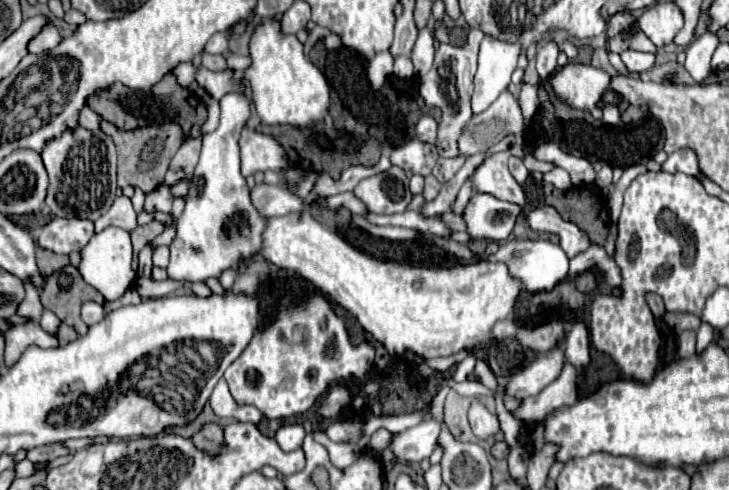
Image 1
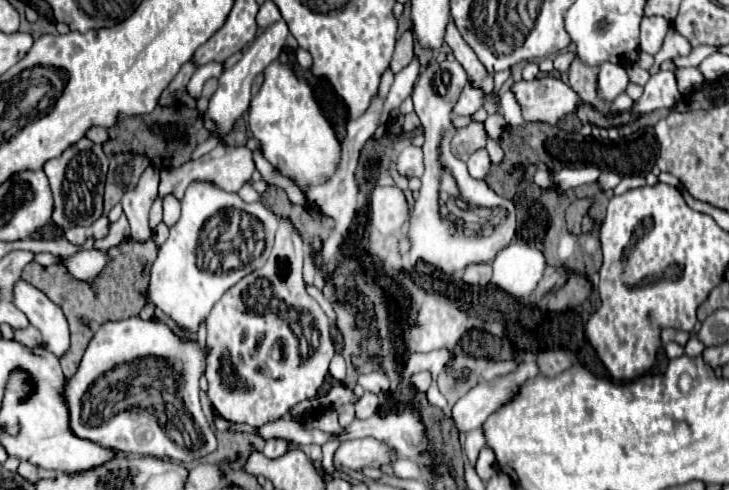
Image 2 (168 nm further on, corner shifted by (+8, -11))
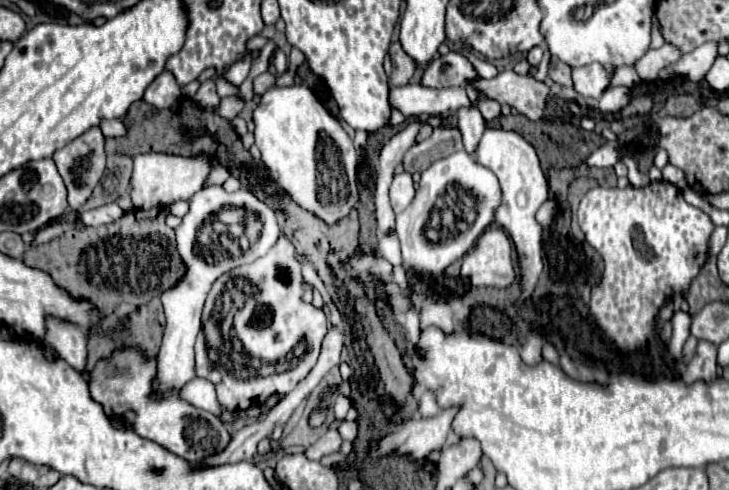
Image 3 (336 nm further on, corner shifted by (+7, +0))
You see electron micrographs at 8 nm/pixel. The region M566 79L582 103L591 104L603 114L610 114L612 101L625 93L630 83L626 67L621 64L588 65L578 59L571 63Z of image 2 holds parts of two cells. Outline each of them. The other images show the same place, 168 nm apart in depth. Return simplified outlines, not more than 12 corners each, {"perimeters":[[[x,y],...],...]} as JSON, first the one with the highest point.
{"perimeters":[[[576,59],[566,79],[582,103],[610,114],[612,101],[598,94],[600,65]],[[600,65],[598,94],[613,101],[625,93],[629,82],[626,67]]]}

